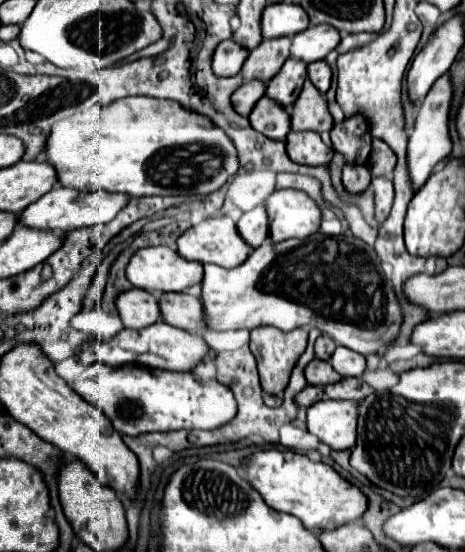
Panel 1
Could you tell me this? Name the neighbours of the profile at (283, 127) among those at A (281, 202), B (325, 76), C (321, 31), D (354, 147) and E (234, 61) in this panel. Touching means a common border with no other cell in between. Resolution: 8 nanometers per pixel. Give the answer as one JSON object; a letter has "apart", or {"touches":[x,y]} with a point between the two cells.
{"A":"apart","B":"apart","C":"apart","D":"apart","E":"apart"}

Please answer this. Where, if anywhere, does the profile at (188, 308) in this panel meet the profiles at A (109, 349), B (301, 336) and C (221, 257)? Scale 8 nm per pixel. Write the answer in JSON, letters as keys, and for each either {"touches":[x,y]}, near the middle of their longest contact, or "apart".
{"A":{"touches":[172,325]},"B":"apart","C":"apart"}

